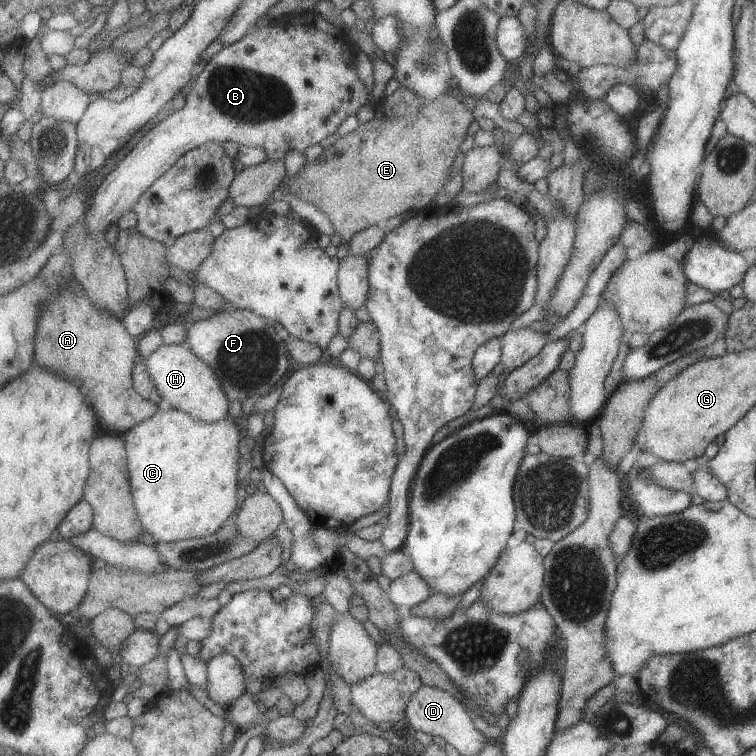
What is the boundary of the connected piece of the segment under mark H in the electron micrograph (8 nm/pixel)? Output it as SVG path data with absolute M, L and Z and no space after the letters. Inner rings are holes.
M162 344L148 358L135 365L134 384L143 398L160 406L170 406L191 414L203 422L219 422L229 417L229 396L215 370L203 362L191 347L184 344Z

